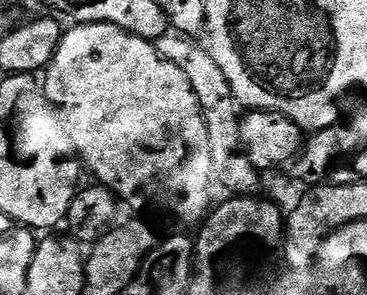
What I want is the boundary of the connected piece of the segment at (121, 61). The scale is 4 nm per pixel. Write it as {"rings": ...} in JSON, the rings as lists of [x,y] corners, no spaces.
{"rings":[[[79,23],[70,26],[70,31],[60,36],[57,48],[51,57],[48,67],[43,72],[43,86],[46,104],[56,111],[59,121],[63,121],[63,129],[67,129],[67,137],[71,137],[71,145],[75,145],[77,154],[84,166],[94,175],[100,186],[108,187],[118,200],[129,207],[145,207],[154,203],[157,207],[173,207],[173,211],[185,223],[200,224],[210,210],[209,183],[213,179],[211,165],[211,145],[207,145],[207,125],[201,112],[199,101],[191,89],[191,81],[183,77],[183,69],[179,69],[171,61],[167,61],[157,52],[150,40],[140,39],[137,35],[127,33],[110,23]]]}

